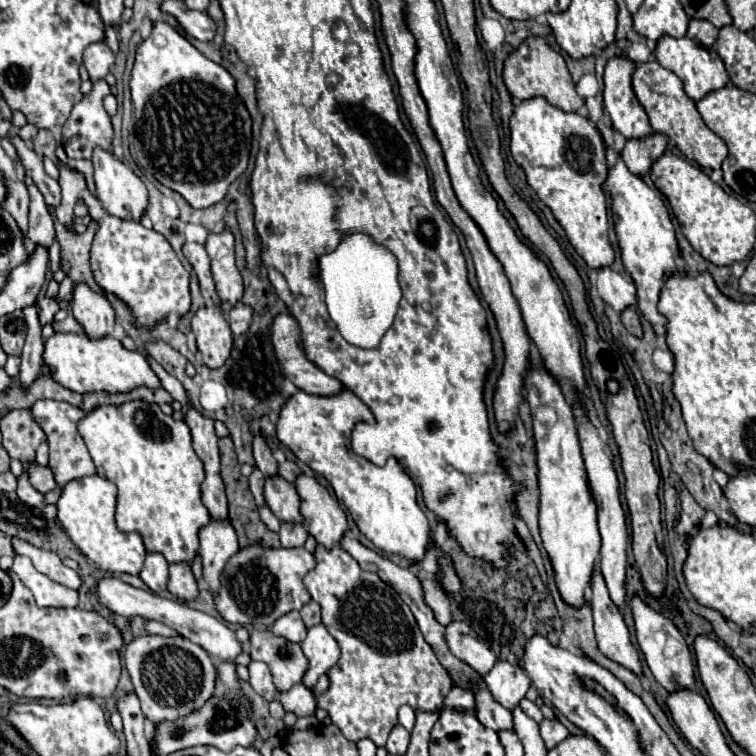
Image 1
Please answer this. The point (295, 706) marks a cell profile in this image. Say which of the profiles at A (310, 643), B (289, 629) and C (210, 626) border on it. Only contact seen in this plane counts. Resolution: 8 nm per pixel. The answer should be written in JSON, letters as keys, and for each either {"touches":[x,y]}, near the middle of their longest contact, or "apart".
{"A":{"touches":[306,685]},"B":"apart","C":"apart"}

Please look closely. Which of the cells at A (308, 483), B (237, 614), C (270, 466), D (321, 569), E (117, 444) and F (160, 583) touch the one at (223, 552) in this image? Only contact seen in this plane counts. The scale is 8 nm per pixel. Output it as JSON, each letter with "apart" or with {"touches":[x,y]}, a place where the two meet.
{"A":"apart","B":{"touches":[223,570]},"C":"apart","D":"apart","E":{"touches":[198,536]},"F":"apart"}

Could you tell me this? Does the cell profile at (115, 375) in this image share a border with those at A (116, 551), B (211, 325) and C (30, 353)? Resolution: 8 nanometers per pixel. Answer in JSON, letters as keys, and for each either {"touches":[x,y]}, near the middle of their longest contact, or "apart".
{"A":"apart","B":"apart","C":{"touches":[43,352]}}

